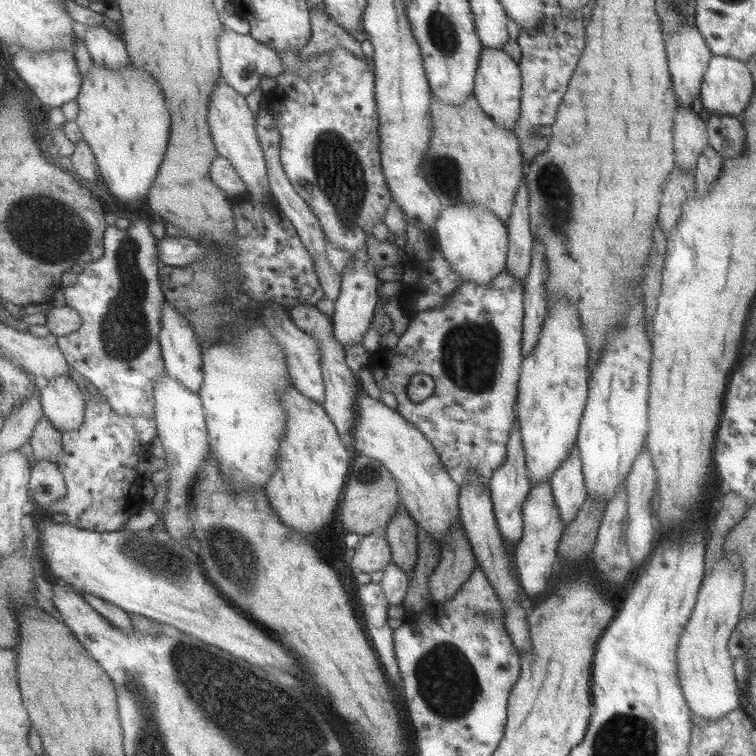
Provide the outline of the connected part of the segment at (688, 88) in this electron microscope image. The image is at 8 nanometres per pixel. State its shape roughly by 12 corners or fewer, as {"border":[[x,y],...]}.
{"border":[[695,22],[666,34],[679,106],[700,97],[712,51]]}

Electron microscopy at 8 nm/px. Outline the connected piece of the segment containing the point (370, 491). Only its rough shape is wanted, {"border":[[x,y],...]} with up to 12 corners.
{"border":[[355,460],[341,502],[344,530],[385,532],[401,503],[393,472]]}

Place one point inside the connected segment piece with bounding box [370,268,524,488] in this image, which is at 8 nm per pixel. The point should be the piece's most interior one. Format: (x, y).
(471, 347)

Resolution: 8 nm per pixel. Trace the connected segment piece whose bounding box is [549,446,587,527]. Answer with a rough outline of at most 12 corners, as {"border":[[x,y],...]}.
{"border":[[577,446],[549,482],[566,527],[587,499]]}

